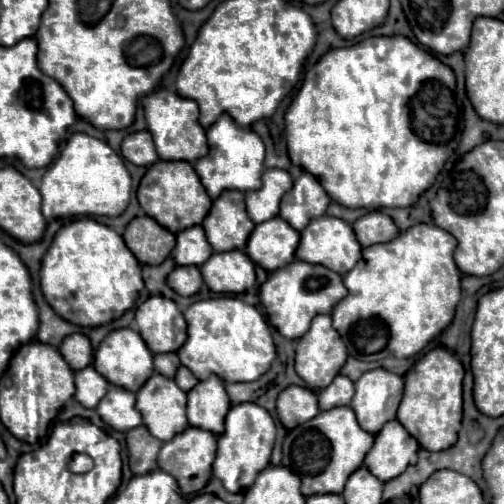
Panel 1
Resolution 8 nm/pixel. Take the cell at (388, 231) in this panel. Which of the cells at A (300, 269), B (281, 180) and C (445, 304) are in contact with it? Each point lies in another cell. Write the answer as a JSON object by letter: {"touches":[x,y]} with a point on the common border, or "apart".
{"A":"apart","B":"apart","C":{"touches":[381,242]}}

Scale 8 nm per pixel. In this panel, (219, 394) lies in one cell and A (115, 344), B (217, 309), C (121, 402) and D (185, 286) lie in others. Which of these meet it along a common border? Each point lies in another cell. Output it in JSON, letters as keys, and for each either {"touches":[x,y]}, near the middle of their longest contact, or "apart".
{"A":"apart","B":{"touches":[215,375]},"C":"apart","D":"apart"}

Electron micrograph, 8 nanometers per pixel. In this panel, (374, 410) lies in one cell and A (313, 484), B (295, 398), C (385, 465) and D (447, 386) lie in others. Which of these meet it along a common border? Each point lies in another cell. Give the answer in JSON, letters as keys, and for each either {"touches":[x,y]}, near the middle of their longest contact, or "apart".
{"A":{"touches":[358,423]},"B":"apart","C":{"touches":[383,426]},"D":{"touches":[401,398]}}

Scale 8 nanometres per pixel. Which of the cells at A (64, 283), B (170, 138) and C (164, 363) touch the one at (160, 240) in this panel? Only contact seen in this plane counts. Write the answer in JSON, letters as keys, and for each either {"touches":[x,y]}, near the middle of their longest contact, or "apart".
{"A":{"touches":[131,251]},"B":"apart","C":"apart"}

